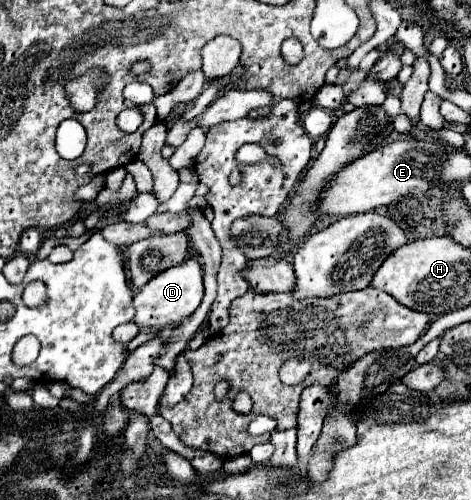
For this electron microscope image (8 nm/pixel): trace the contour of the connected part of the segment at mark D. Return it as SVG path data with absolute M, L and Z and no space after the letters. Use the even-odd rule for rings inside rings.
M186 259L182 265L166 269L154 279L150 279L140 289L140 293L134 295L134 309L136 309L134 323L138 327L162 327L166 323L180 323L198 309L202 295L204 295L202 267L196 259Z

